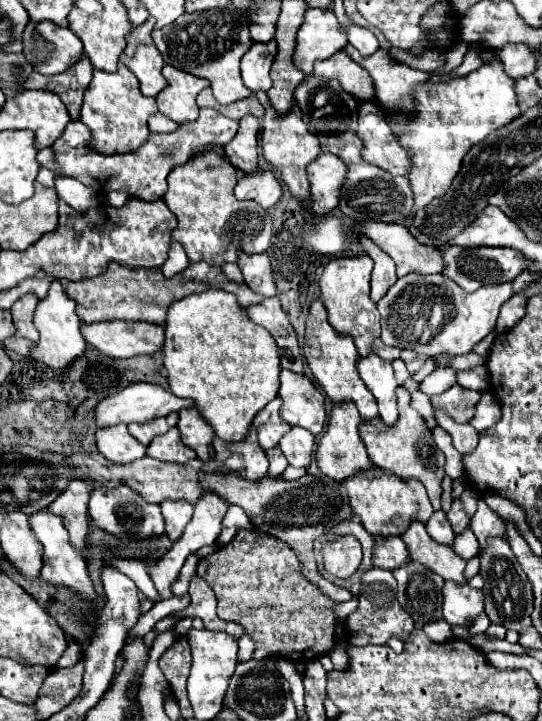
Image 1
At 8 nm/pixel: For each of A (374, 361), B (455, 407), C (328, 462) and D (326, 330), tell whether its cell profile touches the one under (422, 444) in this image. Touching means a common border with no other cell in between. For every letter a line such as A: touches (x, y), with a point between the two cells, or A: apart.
A: touches (397, 410)
B: apart
C: touches (364, 446)
D: touches (372, 420)

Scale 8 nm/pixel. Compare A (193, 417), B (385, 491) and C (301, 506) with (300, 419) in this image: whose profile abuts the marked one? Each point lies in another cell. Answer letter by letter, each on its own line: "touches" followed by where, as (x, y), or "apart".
A: apart
B: apart
C: apart

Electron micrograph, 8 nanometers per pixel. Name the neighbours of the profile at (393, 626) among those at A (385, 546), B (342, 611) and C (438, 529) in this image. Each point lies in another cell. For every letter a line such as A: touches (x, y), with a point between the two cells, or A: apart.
A: touches (383, 568)
B: touches (354, 610)
C: apart

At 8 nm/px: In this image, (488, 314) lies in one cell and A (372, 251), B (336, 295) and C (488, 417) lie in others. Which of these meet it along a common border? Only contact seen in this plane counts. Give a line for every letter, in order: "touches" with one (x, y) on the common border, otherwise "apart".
A: touches (387, 289)
B: touches (379, 319)
C: apart

